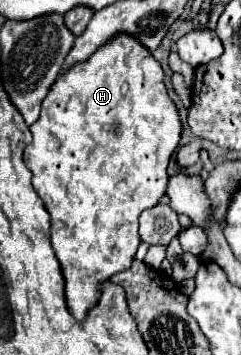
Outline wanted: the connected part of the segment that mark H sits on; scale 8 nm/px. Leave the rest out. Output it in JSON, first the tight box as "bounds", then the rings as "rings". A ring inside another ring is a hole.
{"bounds":[24,33,182,319],"rings":[[[120,33],[84,65],[72,65],[68,73],[54,81],[48,97],[42,101],[42,113],[30,131],[34,139],[24,149],[24,163],[32,171],[32,185],[50,213],[52,247],[62,265],[68,309],[76,319],[84,319],[86,311],[100,298],[100,283],[130,267],[140,245],[140,213],[154,207],[166,193],[166,167],[180,143],[182,131],[178,109],[168,97],[160,63],[140,41]]]}

